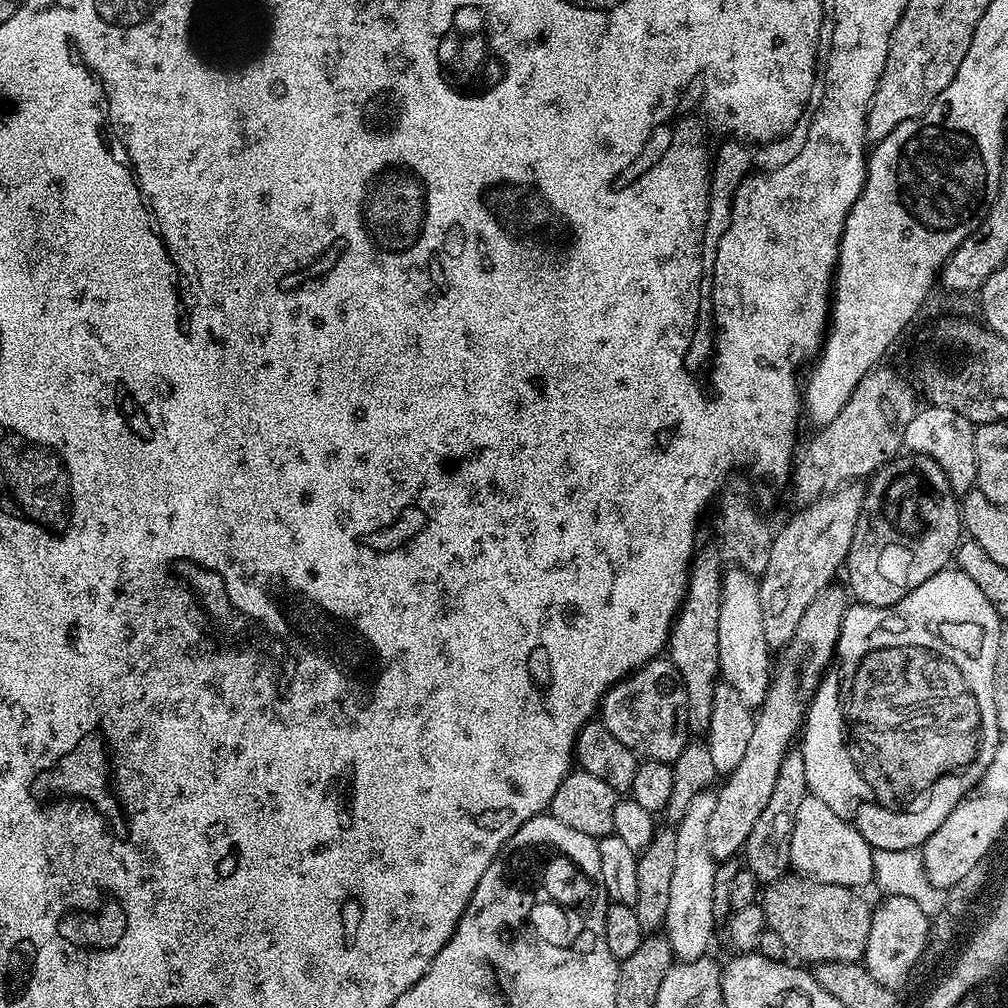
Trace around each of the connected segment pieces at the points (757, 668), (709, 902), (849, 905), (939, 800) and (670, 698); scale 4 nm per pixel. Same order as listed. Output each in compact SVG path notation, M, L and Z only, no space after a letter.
M729 567L720 582L718 610L718 658L720 675L725 683L738 692L750 709L759 709L768 693L768 655L770 649L762 630L760 585L755 577L741 568Z
M709 790L698 794L686 810L686 814L675 825L674 874L670 877L670 903L666 910L663 931L666 933L673 957L677 961L697 960L709 955L712 931L718 927L713 915L714 874L718 862L710 854L706 826L710 814L714 814L716 792Z
M785 874L763 889L764 923L782 937L797 961L812 966L822 962L860 962L864 959L872 921L872 908L860 895L846 886L818 882L806 875Z
M949 566L944 571L934 574L922 586L915 588L906 598L902 598L897 604L891 604L885 608L870 606L869 604L853 603L848 609L842 622L840 637L836 643L834 657L834 669L825 671L816 691L810 697L810 703L806 708L804 727L802 729L802 751L806 762L806 782L811 795L822 798L838 818L842 818L866 842L876 850L910 850L919 849L946 822L946 818L959 806L981 783L987 772L990 762L993 762L995 752L998 750L1002 733L998 726L998 714L996 713L996 655L1000 649L1000 633L1002 621L1000 615L986 602L986 594L974 586L974 581L966 578L966 574Z
M667 658L649 660L637 672L619 680L604 695L598 709L598 716L604 728L610 730L610 734L614 734L614 738L618 738L618 742L622 742L622 746L626 746L640 758L657 760L663 764L672 764L682 754L684 747L690 743L686 690L684 689L684 683L680 681L680 671Z

